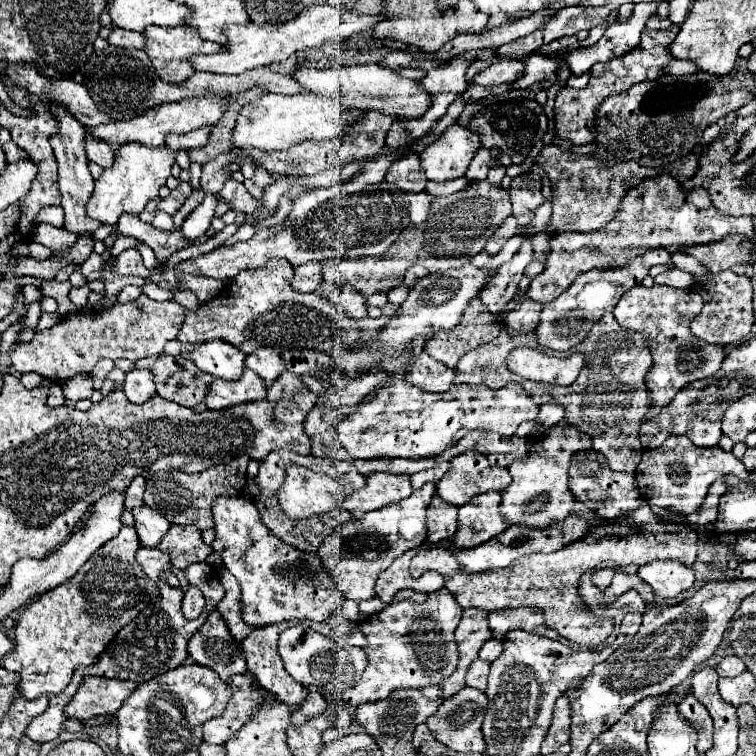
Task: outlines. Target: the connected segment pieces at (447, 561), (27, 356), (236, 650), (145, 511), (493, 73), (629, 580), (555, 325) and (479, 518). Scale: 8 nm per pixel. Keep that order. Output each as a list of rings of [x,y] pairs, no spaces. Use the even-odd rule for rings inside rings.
[[[670,524],[670,534],[664,534],[660,538],[648,538],[634,542],[632,538],[618,538],[618,536],[604,536],[600,538],[598,532],[588,534],[586,538],[568,544],[566,548],[552,552],[552,554],[528,554],[518,560],[514,560],[508,568],[500,570],[486,570],[486,572],[464,572],[458,566],[456,556],[448,548],[430,548],[422,550],[412,558],[410,574],[414,578],[420,578],[422,572],[434,570],[444,576],[444,586],[454,594],[458,604],[462,608],[484,608],[488,612],[498,612],[506,608],[536,608],[544,612],[545,624],[548,628],[556,630],[560,636],[568,638],[570,642],[576,642],[580,646],[598,648],[606,642],[606,638],[612,634],[614,624],[612,620],[596,618],[586,608],[580,606],[578,596],[578,580],[588,570],[598,570],[602,566],[626,566],[630,562],[636,562],[638,566],[654,562],[654,560],[682,560],[686,566],[694,564],[696,558],[696,542],[698,532],[692,528],[690,534],[686,526],[682,524]]]
[[[144,294],[136,300],[136,302],[128,302],[128,304],[116,304],[112,310],[104,312],[104,314],[72,314],[64,320],[60,320],[54,328],[42,330],[34,334],[34,340],[28,344],[16,344],[14,350],[10,352],[10,360],[12,366],[24,374],[24,372],[38,372],[44,378],[56,382],[56,384],[64,384],[66,380],[78,376],[78,374],[90,374],[92,368],[96,366],[98,360],[102,358],[110,358],[110,360],[118,360],[118,358],[128,358],[132,362],[140,360],[140,358],[148,358],[148,356],[158,356],[164,350],[164,344],[168,340],[174,340],[182,328],[184,322],[184,308],[178,302],[154,302],[150,298],[146,298]]]
[[[214,610],[200,630],[188,642],[188,654],[202,666],[210,666],[222,680],[232,674],[244,674],[246,658],[240,642],[230,634],[222,614]]]
[[[138,506],[138,508],[132,508],[132,514],[136,518],[136,532],[138,532],[138,538],[140,538],[140,544],[142,546],[158,546],[162,536],[168,532],[170,528],[170,522],[154,512],[152,508],[148,506]]]
[[[502,58],[502,60],[494,62],[488,70],[476,74],[474,84],[484,86],[484,88],[492,88],[492,86],[498,86],[498,84],[510,84],[516,78],[522,76],[522,70],[524,70],[522,62],[518,62],[518,60],[504,60]]]
[[[616,572],[612,578],[612,584],[602,592],[602,606],[610,606],[614,604],[624,592],[628,590],[636,590],[646,602],[650,602],[654,598],[652,588],[638,576],[638,574],[626,574],[626,572]]]
[[[666,248],[650,250],[642,256],[638,256],[638,260],[632,260],[630,264],[626,264],[624,268],[606,268],[606,270],[594,268],[586,274],[580,274],[574,280],[574,284],[564,294],[560,294],[560,298],[556,298],[554,302],[544,306],[544,310],[540,314],[540,324],[536,328],[538,344],[544,348],[550,348],[550,350],[558,350],[558,352],[570,350],[572,346],[576,346],[578,342],[582,342],[588,336],[594,322],[598,322],[606,312],[614,310],[614,304],[618,304],[618,300],[622,298],[624,292],[634,288],[634,284],[640,284],[644,280],[644,276],[648,276],[650,268],[658,266],[658,264],[670,264],[670,252]],[[618,270],[624,270],[622,278],[620,278],[622,272],[618,272]]]
[[[484,492],[482,496],[476,496],[458,508],[460,526],[452,538],[456,548],[474,548],[486,540],[492,540],[508,528],[506,520],[500,514],[500,496],[502,492]]]

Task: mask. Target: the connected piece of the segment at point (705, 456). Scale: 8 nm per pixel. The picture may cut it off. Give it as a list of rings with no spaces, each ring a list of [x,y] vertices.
[[[670,436],[670,440],[666,440],[660,448],[644,450],[636,470],[636,482],[642,498],[650,506],[676,510],[678,514],[692,514],[702,506],[708,494],[708,486],[716,478],[726,474],[736,474],[738,478],[746,478],[748,470],[732,452],[724,452],[718,446],[698,448],[686,436]]]

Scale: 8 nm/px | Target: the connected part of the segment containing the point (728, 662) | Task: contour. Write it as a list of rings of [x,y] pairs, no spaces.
[[[728,656],[728,658],[724,658],[718,666],[716,666],[716,672],[720,674],[720,676],[738,676],[738,674],[742,674],[746,670],[746,664],[738,658],[738,656]]]

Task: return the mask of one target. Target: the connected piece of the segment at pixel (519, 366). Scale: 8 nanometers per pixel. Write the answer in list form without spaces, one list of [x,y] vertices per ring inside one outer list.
[[[514,348],[508,354],[506,366],[510,372],[544,384],[570,386],[584,366],[584,354],[572,354],[566,358],[546,356],[536,348]]]

